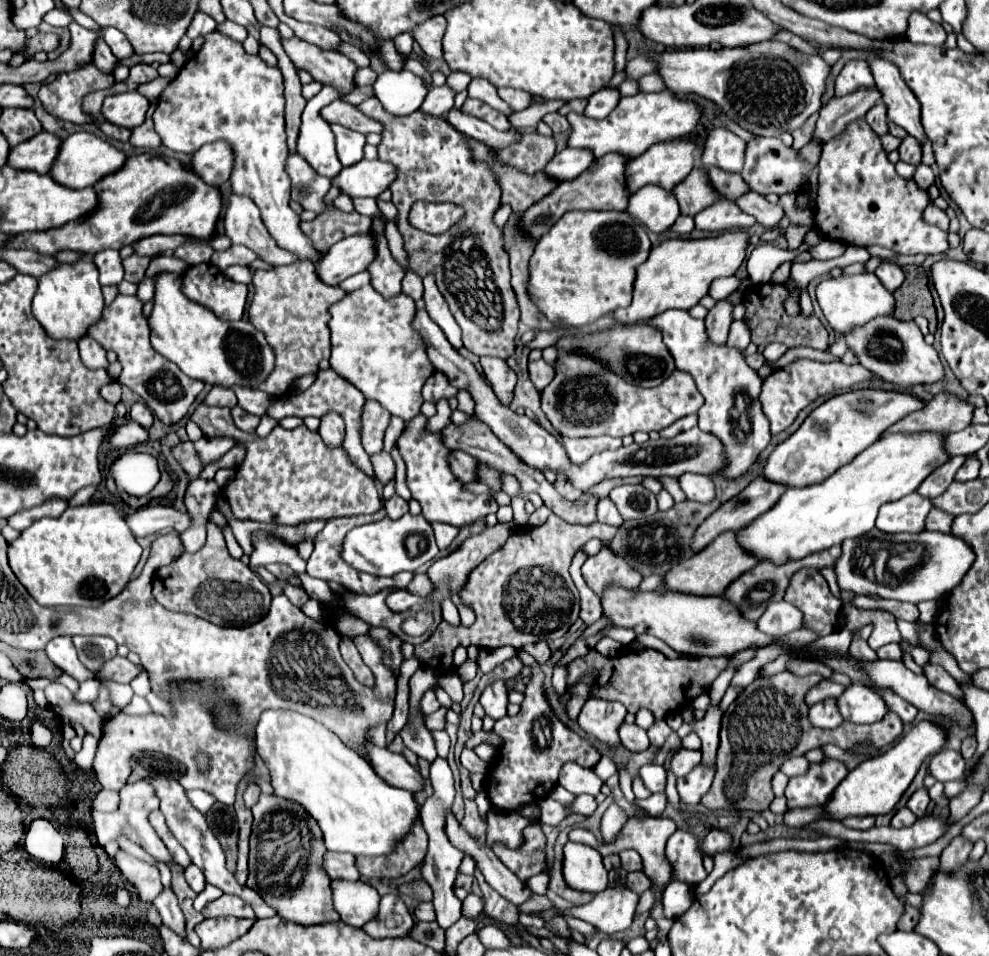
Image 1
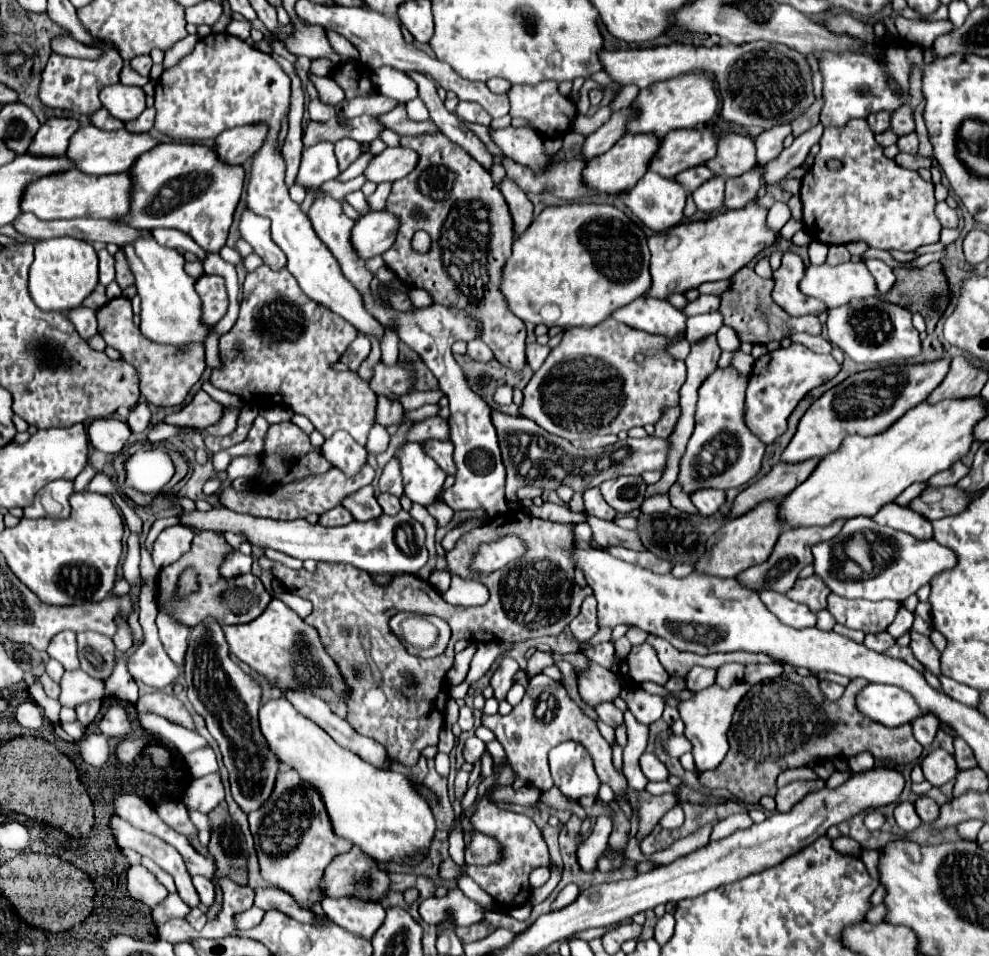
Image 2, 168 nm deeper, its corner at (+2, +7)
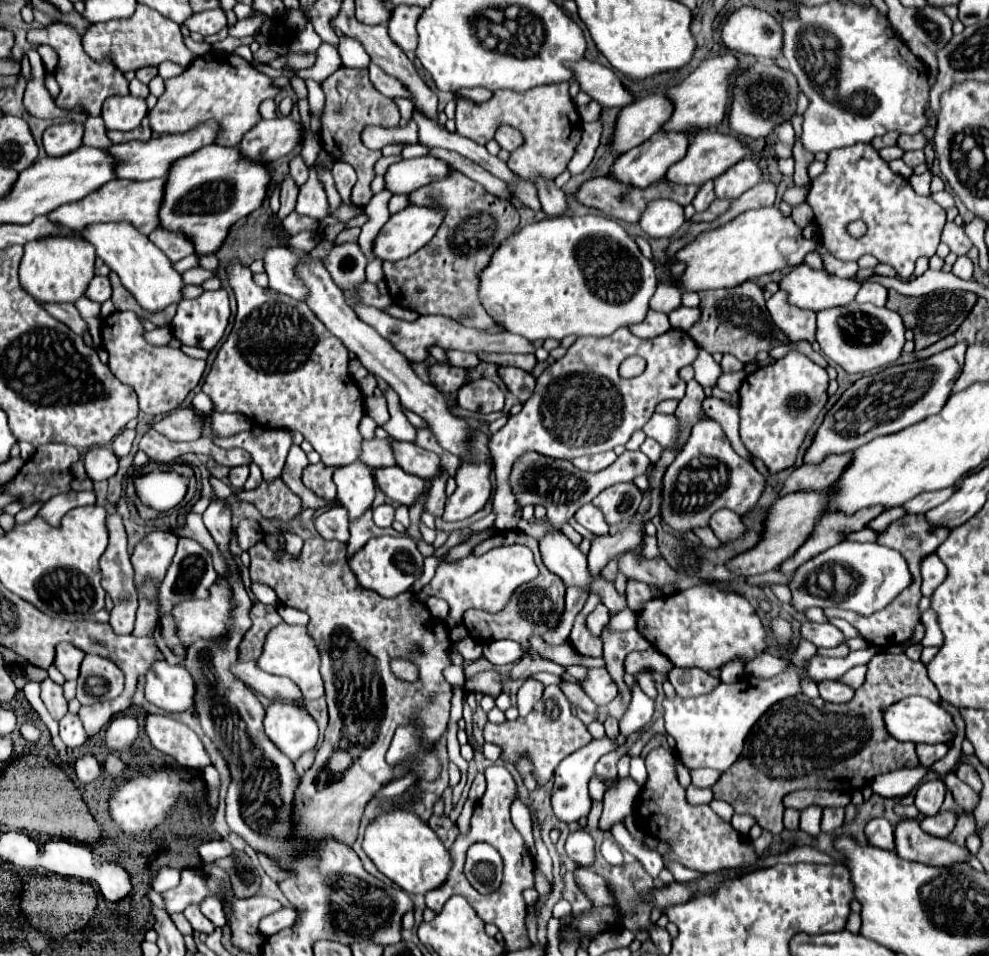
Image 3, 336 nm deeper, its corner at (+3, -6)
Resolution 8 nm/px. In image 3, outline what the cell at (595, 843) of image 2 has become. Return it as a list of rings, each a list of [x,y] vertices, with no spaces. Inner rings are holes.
[[[616,778],[604,794],[604,812],[600,818],[600,828],[608,830],[614,822],[622,822],[628,814],[634,812],[634,802],[640,794],[640,786],[628,778]]]

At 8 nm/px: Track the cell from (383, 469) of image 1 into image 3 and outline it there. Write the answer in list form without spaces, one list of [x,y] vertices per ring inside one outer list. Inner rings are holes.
[[[364,416],[364,420],[360,420],[360,434],[364,440],[372,440],[374,438],[374,430],[376,430],[376,422],[372,422],[370,416]]]

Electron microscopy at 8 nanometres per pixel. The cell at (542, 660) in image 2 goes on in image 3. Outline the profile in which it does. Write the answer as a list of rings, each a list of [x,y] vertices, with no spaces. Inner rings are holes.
[[[528,678],[520,686],[520,690],[518,690],[518,712],[522,718],[534,710],[534,704],[542,698],[542,690],[544,690],[544,686],[532,678]]]

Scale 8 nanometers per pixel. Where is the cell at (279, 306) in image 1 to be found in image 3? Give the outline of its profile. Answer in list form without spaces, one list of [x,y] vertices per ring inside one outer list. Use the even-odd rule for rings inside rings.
[[[230,260],[226,266],[228,282],[238,302],[238,314],[228,340],[218,350],[218,356],[202,384],[214,404],[214,412],[238,412],[262,428],[298,430],[320,454],[326,466],[344,466],[360,456],[358,422],[364,416],[362,392],[354,378],[348,376],[346,346],[298,300],[276,294],[270,288],[260,288],[252,280],[252,272],[240,260]]]

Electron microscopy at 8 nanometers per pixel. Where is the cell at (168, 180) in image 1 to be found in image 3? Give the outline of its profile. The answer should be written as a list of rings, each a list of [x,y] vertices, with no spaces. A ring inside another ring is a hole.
[[[204,146],[172,166],[160,210],[162,228],[182,230],[194,240],[196,254],[212,254],[222,246],[234,222],[262,206],[270,180],[268,166],[264,162],[250,162],[240,154],[238,146]]]

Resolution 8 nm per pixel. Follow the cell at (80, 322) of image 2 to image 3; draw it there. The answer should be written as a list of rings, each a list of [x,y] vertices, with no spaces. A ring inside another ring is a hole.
[[[74,304],[72,306],[44,306],[44,310],[48,310],[48,314],[52,314],[56,320],[64,322],[76,334],[84,334],[88,330],[86,322],[80,318],[80,312],[76,310]]]

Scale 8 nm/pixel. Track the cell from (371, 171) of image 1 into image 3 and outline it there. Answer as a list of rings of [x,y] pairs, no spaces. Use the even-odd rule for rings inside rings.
[[[434,156],[400,160],[388,168],[386,188],[392,194],[410,194],[420,186],[428,186],[432,182],[448,178],[450,172],[452,172],[452,166]]]

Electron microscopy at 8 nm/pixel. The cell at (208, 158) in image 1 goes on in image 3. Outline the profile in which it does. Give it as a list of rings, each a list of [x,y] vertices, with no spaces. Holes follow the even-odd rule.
[[[292,118],[260,120],[242,138],[240,150],[246,158],[272,162],[298,148],[302,138],[304,138],[304,128],[300,122],[294,122]]]

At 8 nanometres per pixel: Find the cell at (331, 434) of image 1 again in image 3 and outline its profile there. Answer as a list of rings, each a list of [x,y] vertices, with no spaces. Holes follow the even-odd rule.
[[[360,460],[338,468],[334,472],[334,484],[338,486],[338,500],[348,510],[352,522],[372,506],[376,486],[370,468]]]

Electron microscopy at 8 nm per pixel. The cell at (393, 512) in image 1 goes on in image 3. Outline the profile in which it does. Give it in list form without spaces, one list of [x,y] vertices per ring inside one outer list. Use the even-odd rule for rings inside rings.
[[[382,504],[382,506],[376,506],[372,512],[374,512],[376,526],[380,526],[380,528],[392,526],[392,522],[394,522],[394,506]]]

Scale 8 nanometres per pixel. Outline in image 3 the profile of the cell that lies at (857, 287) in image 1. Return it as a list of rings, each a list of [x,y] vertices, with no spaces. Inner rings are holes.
[[[800,264],[792,268],[780,282],[780,290],[788,294],[788,302],[798,308],[808,310],[824,310],[834,306],[844,306],[854,300],[860,284],[854,280],[842,280],[838,276],[828,274],[826,270],[810,268],[808,264]]]

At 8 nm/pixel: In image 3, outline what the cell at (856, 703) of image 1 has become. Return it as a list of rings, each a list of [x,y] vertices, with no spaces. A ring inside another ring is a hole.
[[[908,696],[908,698],[892,704],[884,714],[884,724],[896,740],[916,742],[916,744],[918,742],[926,742],[926,744],[944,742],[944,744],[950,744],[958,734],[958,728],[954,724],[952,714],[946,712],[940,704],[934,704],[934,702],[930,702],[928,698],[922,698],[922,696]]]

